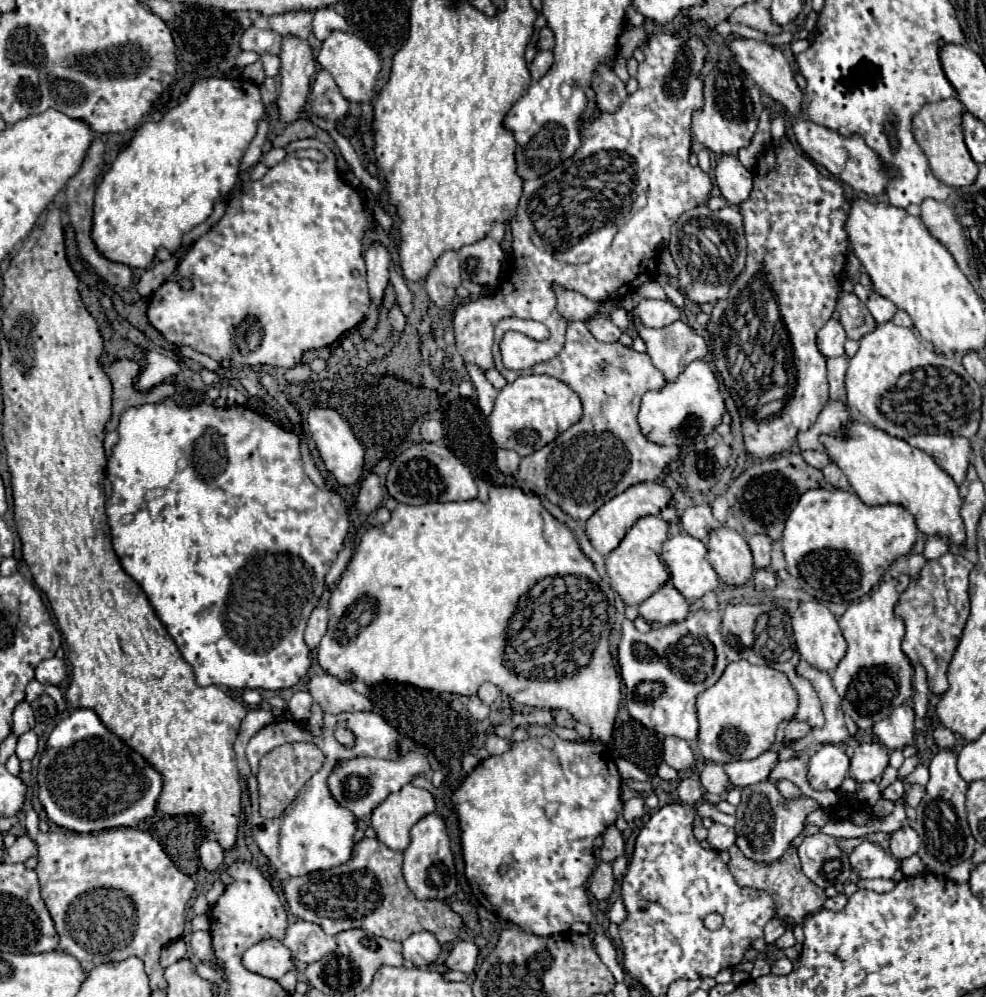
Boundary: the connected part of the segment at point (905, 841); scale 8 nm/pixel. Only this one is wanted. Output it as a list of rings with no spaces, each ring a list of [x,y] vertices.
[[[910,826],[900,828],[890,838],[890,852],[896,860],[904,860],[904,858],[916,854],[918,848],[920,848],[920,836]]]

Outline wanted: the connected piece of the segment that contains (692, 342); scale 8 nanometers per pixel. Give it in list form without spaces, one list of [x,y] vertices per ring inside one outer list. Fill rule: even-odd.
[[[636,320],[634,324],[636,324],[636,328],[638,328],[640,338],[644,340],[646,348],[648,348],[646,354],[650,356],[652,364],[664,374],[664,380],[666,380],[666,382],[674,382],[690,362],[694,362],[694,360],[704,360],[706,354],[708,354],[708,344],[706,344],[706,340],[704,340],[700,334],[696,334],[696,332],[694,332],[686,322],[682,322],[682,320],[678,320],[678,322],[670,324],[670,326],[658,328],[658,330],[656,330],[656,328],[642,326],[638,320]]]

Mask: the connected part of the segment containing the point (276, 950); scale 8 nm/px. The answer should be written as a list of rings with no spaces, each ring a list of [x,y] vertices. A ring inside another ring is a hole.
[[[264,940],[244,952],[244,966],[256,974],[278,980],[286,972],[294,970],[294,958],[290,948],[286,948],[280,940]]]

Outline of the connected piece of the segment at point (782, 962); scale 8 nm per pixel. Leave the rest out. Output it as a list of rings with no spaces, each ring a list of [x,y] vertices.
[[[778,958],[774,964],[772,964],[772,974],[776,976],[786,976],[790,974],[794,968],[794,964],[788,960],[788,958]]]

